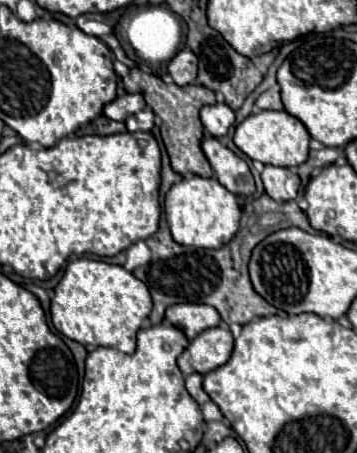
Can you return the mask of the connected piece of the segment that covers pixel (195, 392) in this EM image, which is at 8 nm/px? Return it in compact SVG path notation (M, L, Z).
M190 374L190 376L186 376L186 390L188 390L188 394L190 394L198 404L204 404L206 400L210 400L208 394L204 392L204 388L202 388L202 376L200 376L200 374Z

